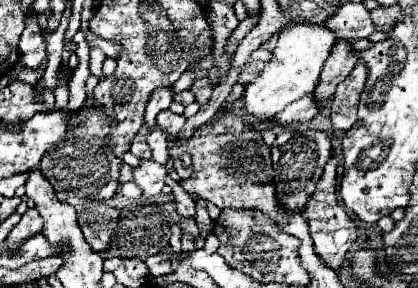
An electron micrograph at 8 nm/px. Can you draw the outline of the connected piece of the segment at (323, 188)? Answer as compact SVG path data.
M330 157L330 161L326 163L324 175L318 181L316 191L304 209L304 219L308 221L308 227L310 227L314 251L318 253L318 257L322 257L322 263L326 267L338 271L344 265L346 253L350 251L350 247L358 235L356 235L356 223L348 217L348 213L344 211L344 205L340 205L340 201L336 197L336 157Z

